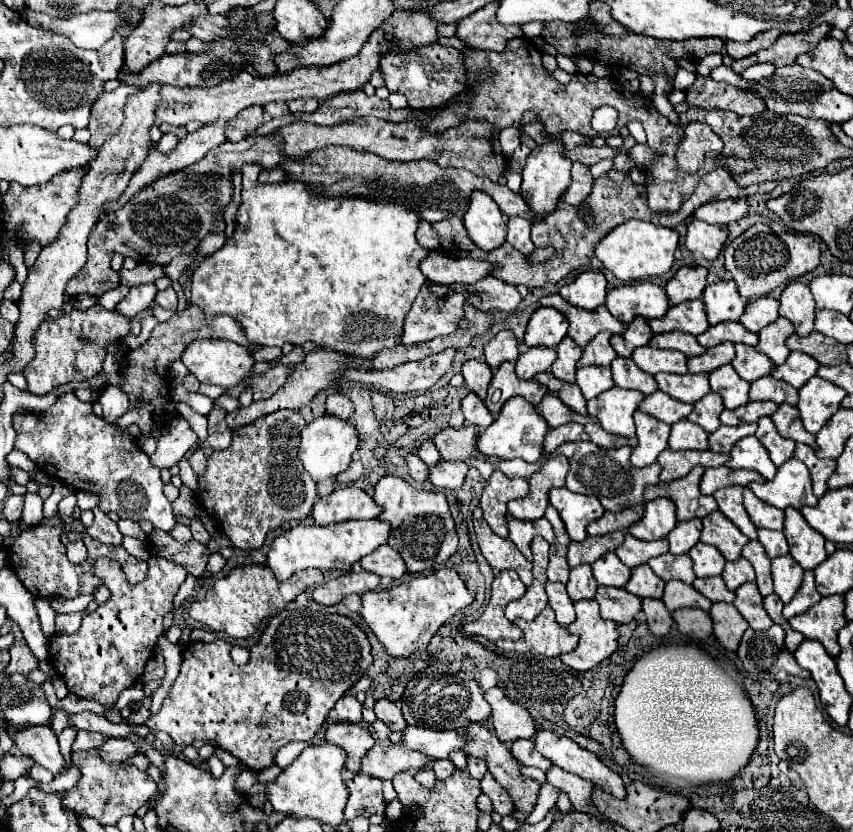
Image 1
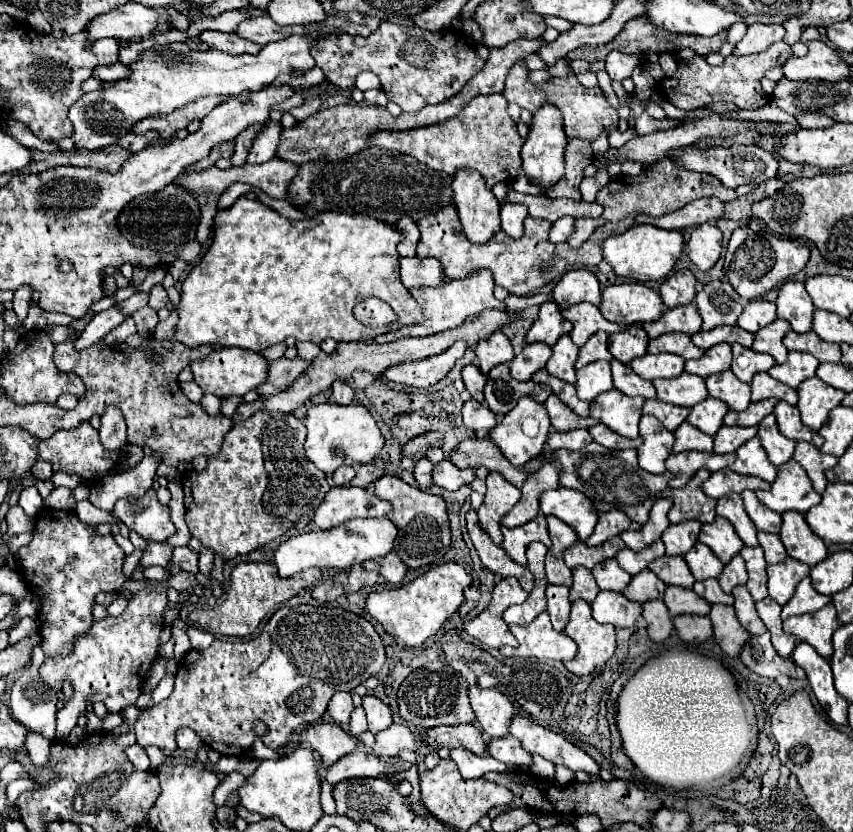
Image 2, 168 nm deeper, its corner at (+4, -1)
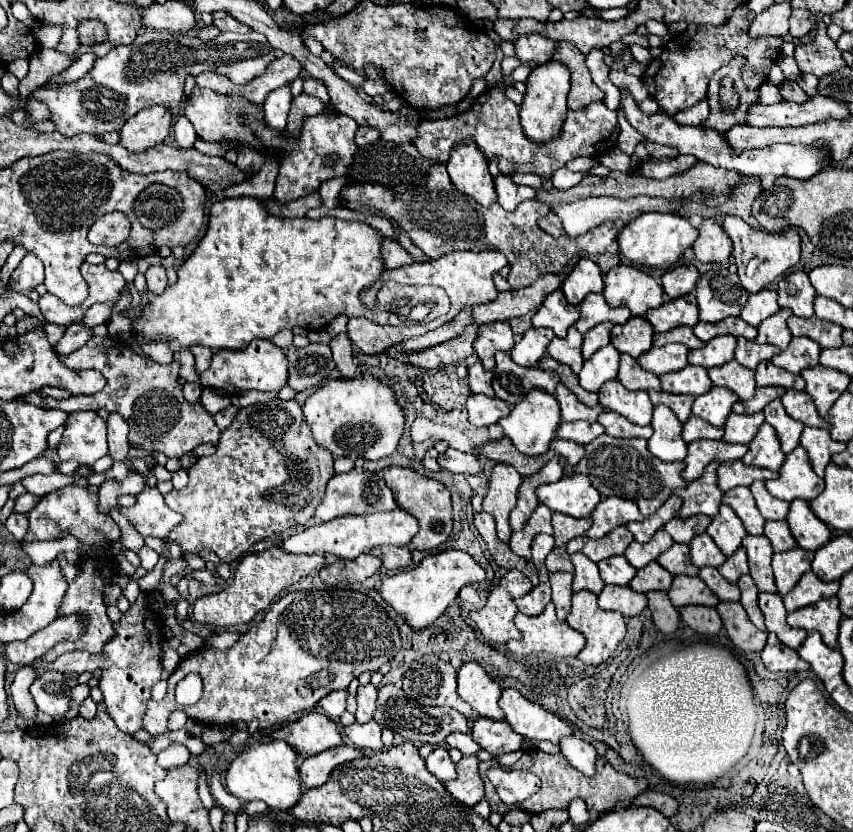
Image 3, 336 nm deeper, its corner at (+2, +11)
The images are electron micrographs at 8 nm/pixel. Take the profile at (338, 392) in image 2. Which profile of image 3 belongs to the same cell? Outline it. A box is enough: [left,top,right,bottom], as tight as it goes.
[330,334,354,378]

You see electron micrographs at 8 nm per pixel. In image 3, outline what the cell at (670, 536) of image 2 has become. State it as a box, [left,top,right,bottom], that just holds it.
[664,514,712,544]

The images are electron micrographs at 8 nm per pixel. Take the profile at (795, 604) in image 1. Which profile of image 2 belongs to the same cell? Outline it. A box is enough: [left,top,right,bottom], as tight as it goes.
[782,578,830,620]

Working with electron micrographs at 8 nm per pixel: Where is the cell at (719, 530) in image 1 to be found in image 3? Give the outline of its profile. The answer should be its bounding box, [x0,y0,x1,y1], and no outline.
[706,504,748,556]

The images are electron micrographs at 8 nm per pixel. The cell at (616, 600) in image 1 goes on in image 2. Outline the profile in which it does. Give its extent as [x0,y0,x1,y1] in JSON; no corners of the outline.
[592,590,642,628]

